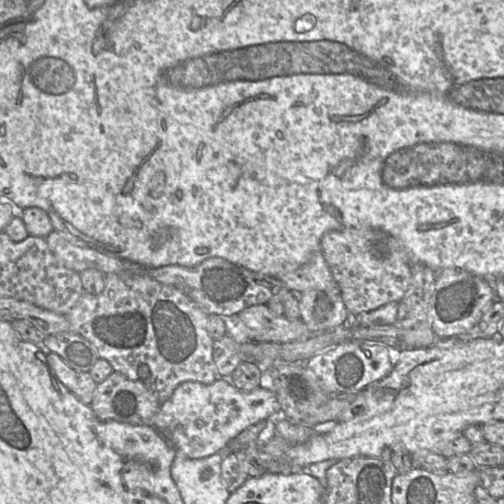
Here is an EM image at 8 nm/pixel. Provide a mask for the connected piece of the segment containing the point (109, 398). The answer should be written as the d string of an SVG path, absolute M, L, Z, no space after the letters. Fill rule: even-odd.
M112 371L102 382L97 383L90 407L101 421L115 420L132 425L150 425L157 413L160 402L155 394L141 380L130 380L124 375Z

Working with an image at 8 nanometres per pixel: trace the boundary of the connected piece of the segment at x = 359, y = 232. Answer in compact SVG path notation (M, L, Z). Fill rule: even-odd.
M373 228L331 230L320 241L321 251L350 317L397 302L405 295L411 282L409 256L392 235Z

